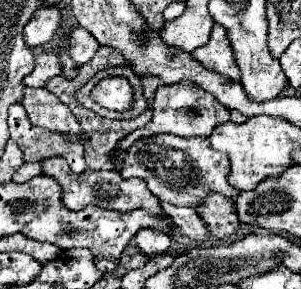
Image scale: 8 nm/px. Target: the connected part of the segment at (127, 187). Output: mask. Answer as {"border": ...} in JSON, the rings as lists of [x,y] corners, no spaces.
{"border":[[[50,157],[46,161],[42,161],[46,165],[44,175],[54,177],[62,187],[64,187],[64,195],[62,195],[62,203],[68,211],[80,211],[86,205],[98,205],[104,209],[116,209],[122,213],[134,211],[134,209],[146,209],[148,213],[156,213],[162,217],[168,217],[164,213],[164,209],[160,207],[160,199],[154,197],[150,193],[150,189],[146,187],[146,181],[142,179],[122,179],[122,175],[114,169],[100,169],[100,171],[84,171],[80,175],[72,173],[66,159],[64,157]]]}

